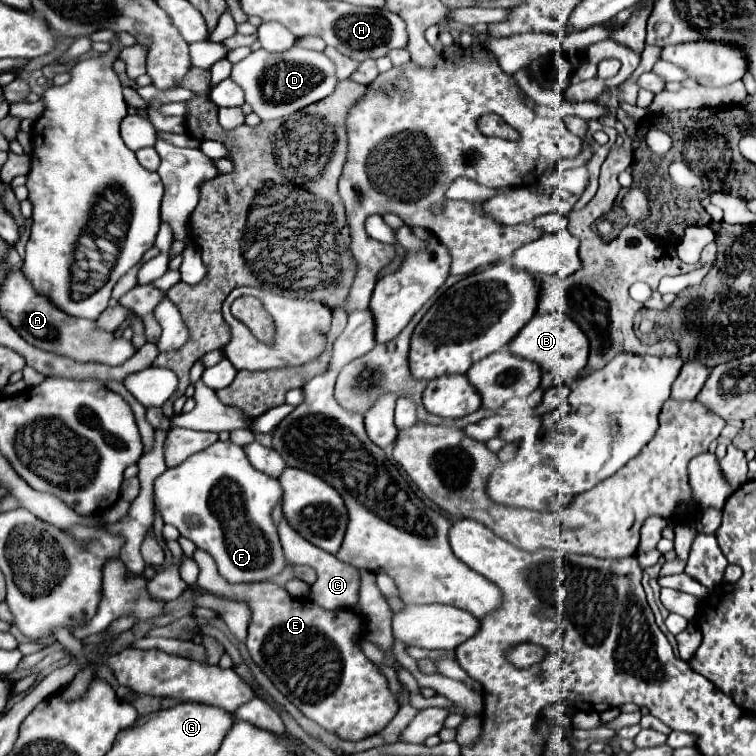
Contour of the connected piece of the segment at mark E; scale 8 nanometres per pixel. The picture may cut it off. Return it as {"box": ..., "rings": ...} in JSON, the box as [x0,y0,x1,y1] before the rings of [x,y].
{"box":[193,548,399,740],"rings":[[[197,548],[193,558],[199,564],[197,584],[203,590],[249,604],[253,616],[249,622],[247,650],[253,662],[307,718],[341,740],[369,738],[391,722],[399,704],[387,678],[353,642],[363,630],[363,618],[355,610],[327,612],[317,608],[317,604],[291,598],[285,588],[271,582],[233,586],[217,572],[217,564],[209,552]]]}

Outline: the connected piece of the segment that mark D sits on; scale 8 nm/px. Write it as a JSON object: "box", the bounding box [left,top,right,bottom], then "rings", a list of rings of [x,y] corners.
{"box":[231,46,339,120],"rings":[[[299,46],[279,54],[271,54],[263,48],[251,52],[233,66],[231,78],[245,90],[245,100],[251,104],[253,112],[261,116],[261,120],[275,120],[293,114],[303,106],[333,94],[339,82],[335,74],[335,62],[325,52],[305,50]]]}

